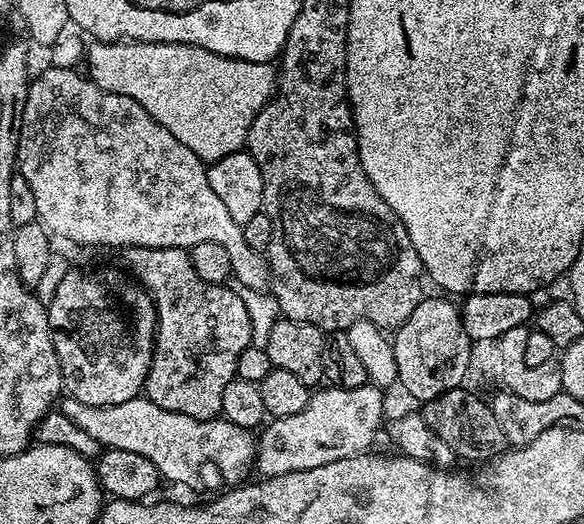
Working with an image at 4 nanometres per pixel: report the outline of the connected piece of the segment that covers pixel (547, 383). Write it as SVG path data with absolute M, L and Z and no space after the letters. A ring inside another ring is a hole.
M530 324L513 327L497 339L481 339L471 346L468 374L488 377L499 384L500 390L521 395L521 399L553 399L563 392L561 363L563 358L559 346L541 330Z

